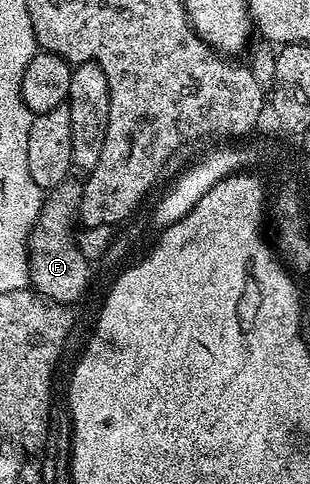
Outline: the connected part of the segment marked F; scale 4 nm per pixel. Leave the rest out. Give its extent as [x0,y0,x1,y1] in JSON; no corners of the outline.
[28,181,90,305]

